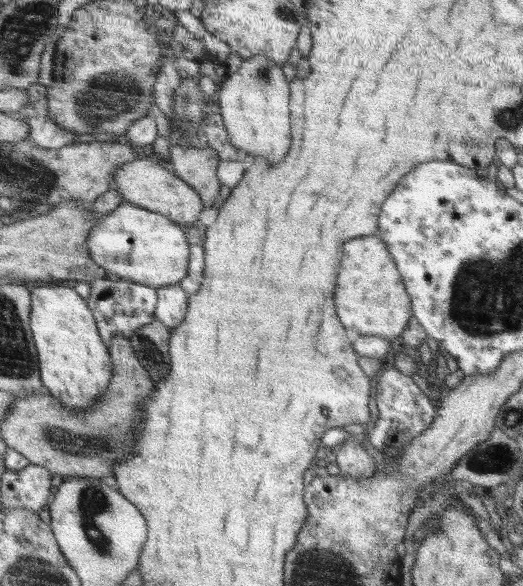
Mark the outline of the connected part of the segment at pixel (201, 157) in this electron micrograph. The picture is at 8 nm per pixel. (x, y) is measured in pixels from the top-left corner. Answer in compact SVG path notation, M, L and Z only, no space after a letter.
M180 145L170 147L170 161L176 176L192 185L201 194L204 208L208 210L217 206L221 182L217 177L218 163L222 158L214 147L204 149L194 147L184 148Z

